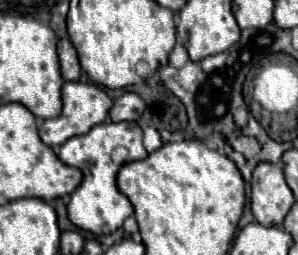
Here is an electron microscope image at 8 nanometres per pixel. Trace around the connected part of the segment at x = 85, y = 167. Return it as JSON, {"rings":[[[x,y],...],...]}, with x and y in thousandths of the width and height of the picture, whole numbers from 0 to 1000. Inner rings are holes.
{"rings":[[[456,478],[329,486],[295,525],[248,533],[228,557],[215,557],[195,596],[195,620],[215,643],[248,651],[282,682],[275,722],[235,761],[228,855],[248,886],[262,886],[289,910],[309,910],[315,925],[356,925],[356,918],[389,910],[416,878],[416,863],[450,839],[436,784],[389,729],[389,675],[403,651],[389,651],[369,612],[376,612],[383,580],[396,580],[396,573],[416,573],[436,596],[436,627],[477,627],[497,612],[490,580],[477,573],[477,510]]]}

